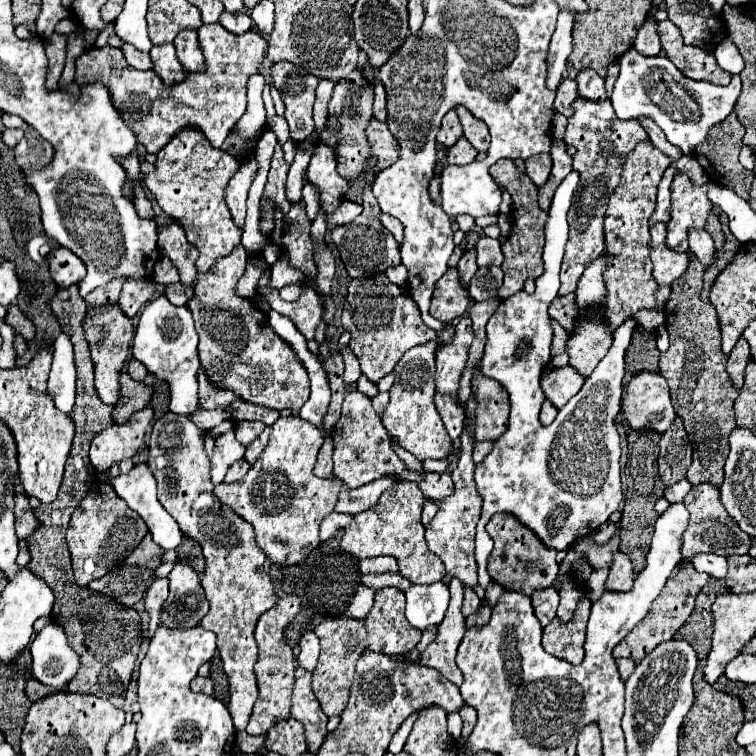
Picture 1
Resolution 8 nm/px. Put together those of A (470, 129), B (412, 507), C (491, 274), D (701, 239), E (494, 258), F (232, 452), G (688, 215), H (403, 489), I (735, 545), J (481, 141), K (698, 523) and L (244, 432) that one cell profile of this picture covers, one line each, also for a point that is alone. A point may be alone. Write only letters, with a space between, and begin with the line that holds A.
A J
B H
C
D
E
F
G
I K
L

